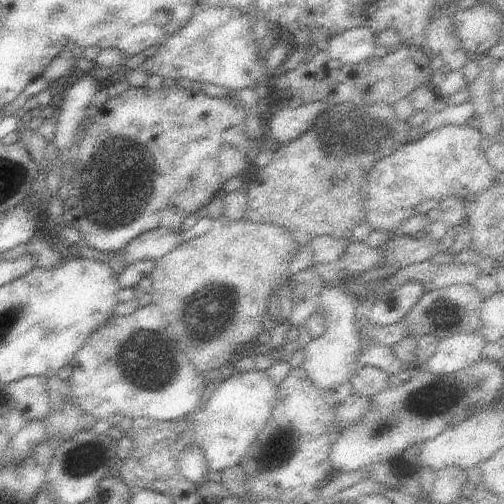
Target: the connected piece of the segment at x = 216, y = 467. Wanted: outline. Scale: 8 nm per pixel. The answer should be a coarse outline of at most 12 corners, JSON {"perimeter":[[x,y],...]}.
{"perimeter":[[266,371],[219,382],[193,443],[211,474],[241,463],[276,404]]}

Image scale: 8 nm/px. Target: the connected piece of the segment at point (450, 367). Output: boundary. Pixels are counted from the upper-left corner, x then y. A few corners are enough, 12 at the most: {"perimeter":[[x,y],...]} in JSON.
{"perimeter":[[480,332],[440,339],[424,368],[435,375],[473,366],[485,348]]}

